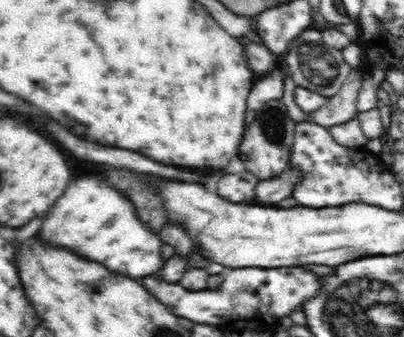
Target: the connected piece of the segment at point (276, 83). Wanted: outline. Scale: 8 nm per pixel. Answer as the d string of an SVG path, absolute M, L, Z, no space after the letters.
M277 68L277 70L268 73L268 76L252 86L249 98L247 98L247 116L245 116L247 124L253 120L253 114L257 114L257 110L263 104L283 98L285 77L286 73L283 74Z

